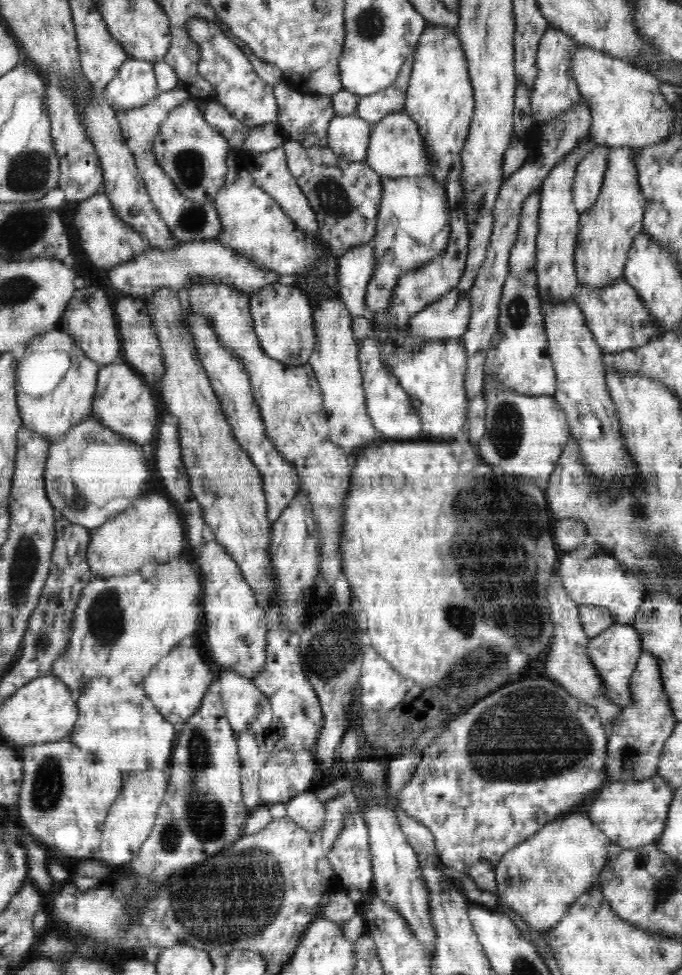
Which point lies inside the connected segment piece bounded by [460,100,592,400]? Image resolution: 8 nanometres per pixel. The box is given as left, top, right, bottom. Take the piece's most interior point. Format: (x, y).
(559, 138)

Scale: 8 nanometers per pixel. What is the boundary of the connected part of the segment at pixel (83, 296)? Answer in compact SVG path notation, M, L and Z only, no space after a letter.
M90 286L90 288L76 290L55 328L72 336L84 355L101 366L122 361L122 345L120 345L114 306L110 304L110 300L102 288Z

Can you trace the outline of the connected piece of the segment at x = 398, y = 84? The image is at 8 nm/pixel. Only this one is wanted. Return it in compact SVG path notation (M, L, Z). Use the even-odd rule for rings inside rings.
M413 52L401 66L391 88L385 88L371 95L359 96L354 114L373 124L380 122L391 112L405 110L405 98L413 67Z

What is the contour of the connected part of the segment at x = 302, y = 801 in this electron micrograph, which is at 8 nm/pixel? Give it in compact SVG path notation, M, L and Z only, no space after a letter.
M308 790L297 794L285 803L287 816L311 834L320 832L324 824L325 805L316 797L314 791Z

